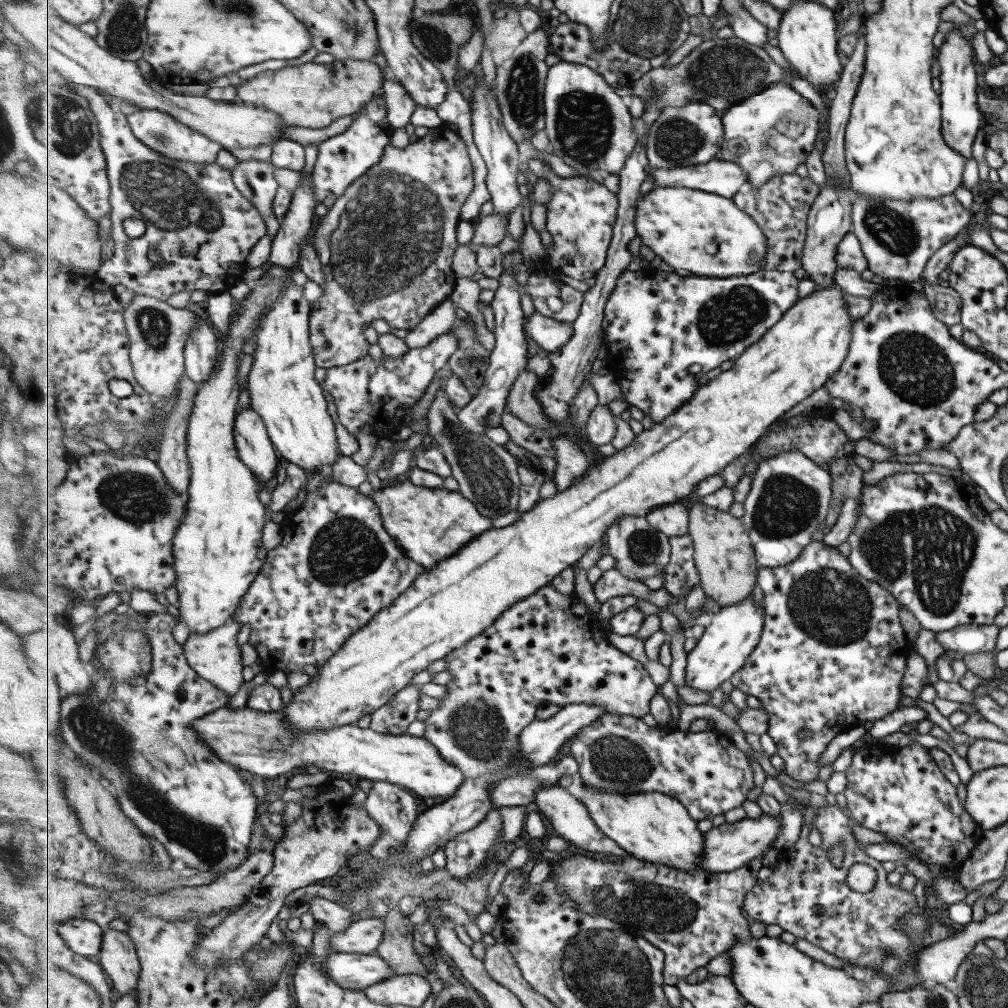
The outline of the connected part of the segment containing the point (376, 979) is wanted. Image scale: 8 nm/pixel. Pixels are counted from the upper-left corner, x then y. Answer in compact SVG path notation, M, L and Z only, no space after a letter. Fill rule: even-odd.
M375 952L373 954L331 954L323 964L325 971L345 989L365 991L383 980L395 977L395 969Z

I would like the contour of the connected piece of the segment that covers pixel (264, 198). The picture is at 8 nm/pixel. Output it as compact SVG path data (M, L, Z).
M268 157L267 161L263 160L245 160L239 161L237 167L233 170L233 180L236 183L236 187L248 198L250 202L256 204L257 208L260 208L261 215L267 220L268 236L271 240L275 240L279 229L281 229L281 219L277 219L275 212L273 211L274 201L277 192L279 192L280 186L277 182L277 176L275 176L275 164Z

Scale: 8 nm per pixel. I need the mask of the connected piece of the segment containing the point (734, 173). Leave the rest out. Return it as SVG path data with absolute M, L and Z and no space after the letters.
M715 158L707 163L677 168L651 168L653 188L691 188L732 198L750 186L747 172L737 162Z

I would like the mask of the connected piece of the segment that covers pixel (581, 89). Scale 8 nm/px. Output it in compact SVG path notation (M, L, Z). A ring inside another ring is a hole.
M561 60L550 67L544 102L545 132L552 154L579 174L587 174L593 169L602 170L604 174L621 174L637 147L635 118L629 112L627 100L615 92L615 87L603 75L592 67Z

